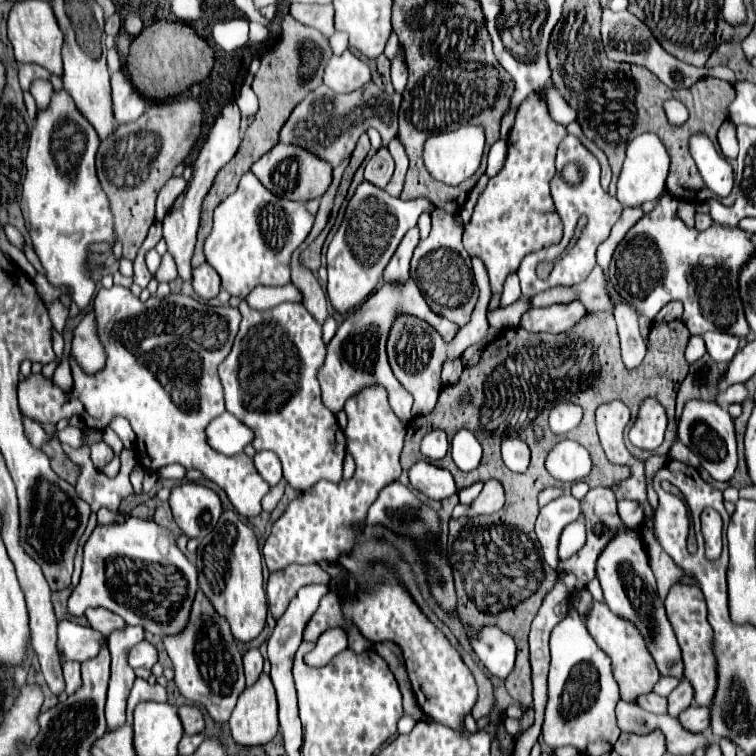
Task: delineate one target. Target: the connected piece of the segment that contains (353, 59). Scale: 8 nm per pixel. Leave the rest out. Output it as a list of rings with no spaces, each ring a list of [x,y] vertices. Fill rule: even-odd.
[[[346,50],[340,56],[332,56],[324,74],[324,84],[330,86],[334,92],[358,90],[368,80],[370,80],[368,64],[362,62],[352,50]]]

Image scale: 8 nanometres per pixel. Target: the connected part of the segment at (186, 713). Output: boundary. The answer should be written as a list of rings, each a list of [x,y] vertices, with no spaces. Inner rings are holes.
[[[180,706],[178,714],[180,714],[180,720],[182,720],[186,734],[198,734],[206,728],[202,710],[198,706]]]

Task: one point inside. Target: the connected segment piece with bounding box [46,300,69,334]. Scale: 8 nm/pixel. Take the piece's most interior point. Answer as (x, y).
(58, 314)

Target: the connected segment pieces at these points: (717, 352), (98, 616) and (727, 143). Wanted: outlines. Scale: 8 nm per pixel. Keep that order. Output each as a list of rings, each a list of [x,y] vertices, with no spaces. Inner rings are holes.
[[[706,332],[704,336],[706,352],[714,362],[730,362],[738,350],[738,338],[724,332]]]
[[[90,608],[86,612],[86,618],[88,618],[88,622],[90,622],[90,626],[94,630],[98,630],[98,632],[102,632],[106,636],[120,630],[120,628],[126,628],[126,624],[124,624],[124,620],[120,616],[116,616],[110,610],[104,610],[104,608]]]
[[[728,120],[720,126],[718,130],[718,144],[720,144],[720,150],[726,158],[736,158],[736,152],[738,152],[738,140],[736,140],[736,126]]]

